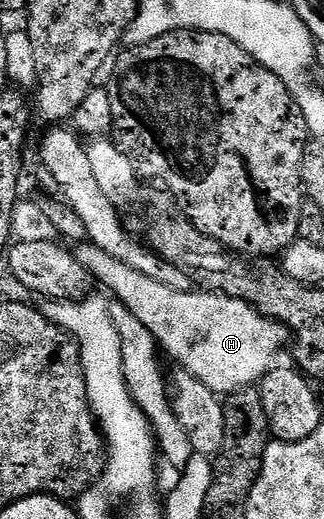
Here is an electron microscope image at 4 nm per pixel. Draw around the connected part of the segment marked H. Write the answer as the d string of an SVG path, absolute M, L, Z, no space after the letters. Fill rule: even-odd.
M82 243L76 246L77 257L89 270L94 282L106 285L113 297L130 309L147 330L151 331L158 346L165 349L178 361L180 368L201 380L218 395L235 393L239 389L256 386L261 378L274 368L277 352L285 345L287 330L279 322L264 317L259 310L247 302L225 293L208 291L179 291L147 279L112 258L98 245Z

